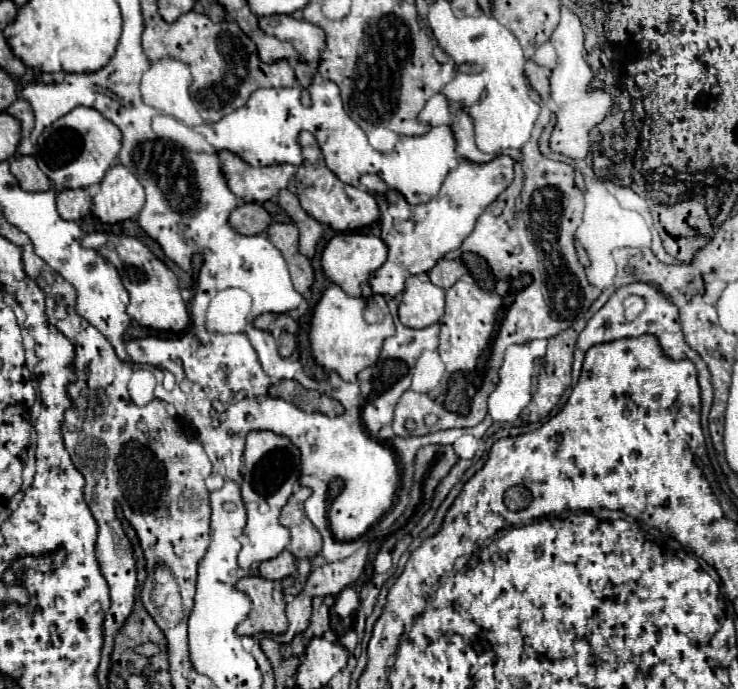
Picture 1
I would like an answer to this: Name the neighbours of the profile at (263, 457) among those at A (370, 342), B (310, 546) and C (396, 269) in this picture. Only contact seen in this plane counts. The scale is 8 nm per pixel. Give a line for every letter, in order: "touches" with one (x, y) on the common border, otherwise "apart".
A: apart
B: touches (280, 514)
C: apart

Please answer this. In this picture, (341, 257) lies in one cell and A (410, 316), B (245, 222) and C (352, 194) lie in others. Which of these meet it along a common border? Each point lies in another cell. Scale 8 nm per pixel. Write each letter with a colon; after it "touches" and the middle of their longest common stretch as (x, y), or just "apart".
A: apart
B: apart
C: touches (351, 231)

